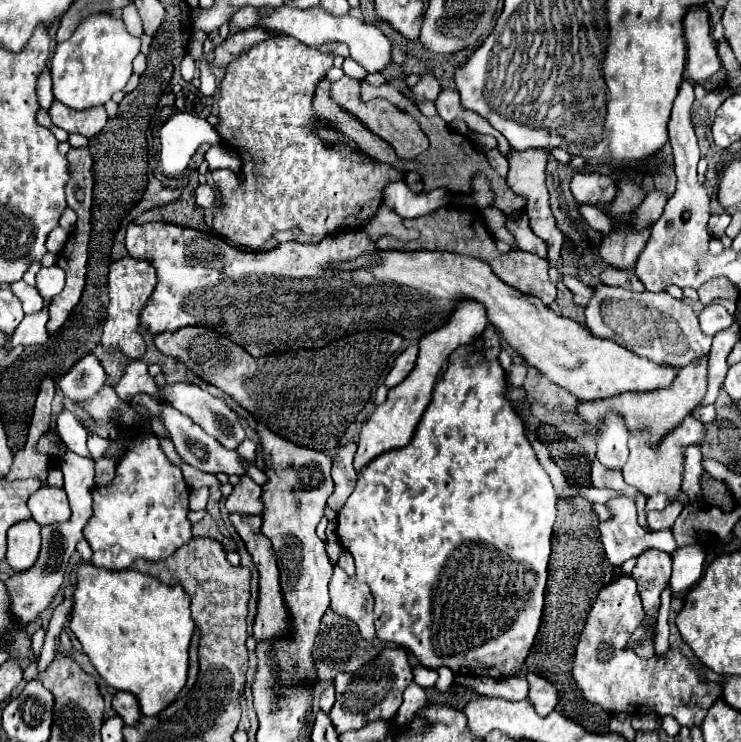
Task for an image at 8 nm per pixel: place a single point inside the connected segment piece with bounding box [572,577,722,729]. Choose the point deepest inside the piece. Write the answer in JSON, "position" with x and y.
{"position":[608,672]}

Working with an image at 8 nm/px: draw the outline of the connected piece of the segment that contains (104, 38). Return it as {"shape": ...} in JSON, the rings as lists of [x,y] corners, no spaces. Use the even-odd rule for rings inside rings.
{"shape":[[[108,13],[86,17],[68,41],[56,45],[56,53],[50,63],[54,99],[76,111],[104,105],[128,83],[132,75],[132,61],[138,53],[140,39],[126,31],[122,19]]]}

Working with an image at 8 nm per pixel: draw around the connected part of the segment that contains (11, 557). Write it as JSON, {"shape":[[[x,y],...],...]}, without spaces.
{"shape":[[[34,519],[20,521],[8,529],[6,561],[14,571],[26,571],[40,553],[40,525]]]}

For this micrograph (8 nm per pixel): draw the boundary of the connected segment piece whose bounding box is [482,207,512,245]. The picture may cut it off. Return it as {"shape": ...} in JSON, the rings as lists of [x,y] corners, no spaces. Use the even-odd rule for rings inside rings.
{"shape":[[[496,207],[486,209],[486,211],[482,211],[482,217],[484,217],[484,221],[486,221],[486,227],[488,227],[490,233],[494,235],[494,239],[506,241],[508,245],[512,243],[512,235],[510,235],[510,231],[506,229],[506,215],[504,215],[500,209],[496,209]]]}

